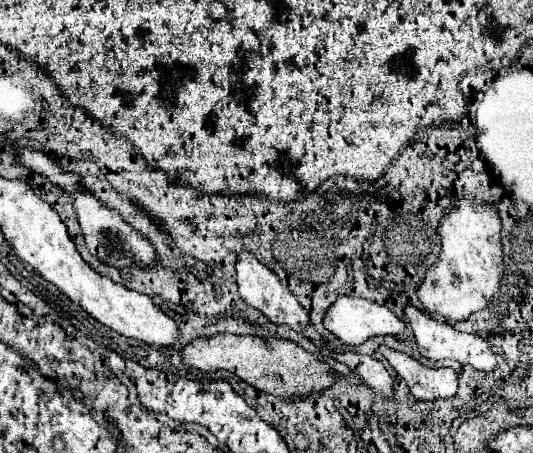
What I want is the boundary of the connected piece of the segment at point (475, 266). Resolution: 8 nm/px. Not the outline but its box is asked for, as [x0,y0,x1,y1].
[417,200,505,322]

